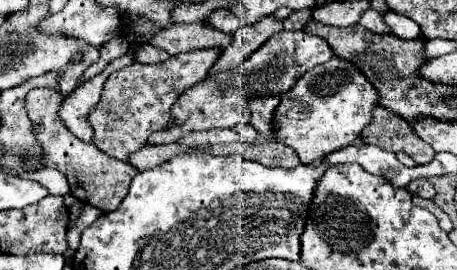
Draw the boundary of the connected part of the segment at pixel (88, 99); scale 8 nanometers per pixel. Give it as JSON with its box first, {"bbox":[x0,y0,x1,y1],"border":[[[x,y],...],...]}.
{"bbox":[58,45,136,141],"border":[[[130,45],[128,53],[124,57],[118,57],[116,61],[110,61],[108,67],[102,73],[98,73],[96,77],[84,81],[72,95],[64,97],[64,101],[60,105],[60,111],[58,111],[58,117],[64,121],[64,125],[70,129],[72,135],[76,135],[82,141],[92,141],[94,131],[92,131],[92,127],[88,123],[88,113],[100,101],[100,93],[102,93],[102,87],[104,87],[106,79],[114,71],[124,69],[124,67],[132,65],[134,61],[136,61],[134,59],[134,45]]]}

